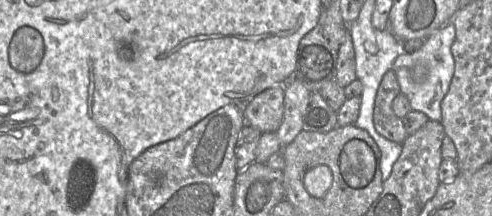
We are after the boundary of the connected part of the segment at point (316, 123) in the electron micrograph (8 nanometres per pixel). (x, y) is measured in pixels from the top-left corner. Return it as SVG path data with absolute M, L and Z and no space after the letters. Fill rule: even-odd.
M311 92L303 117L303 130L326 133L337 126L337 113L319 92Z

